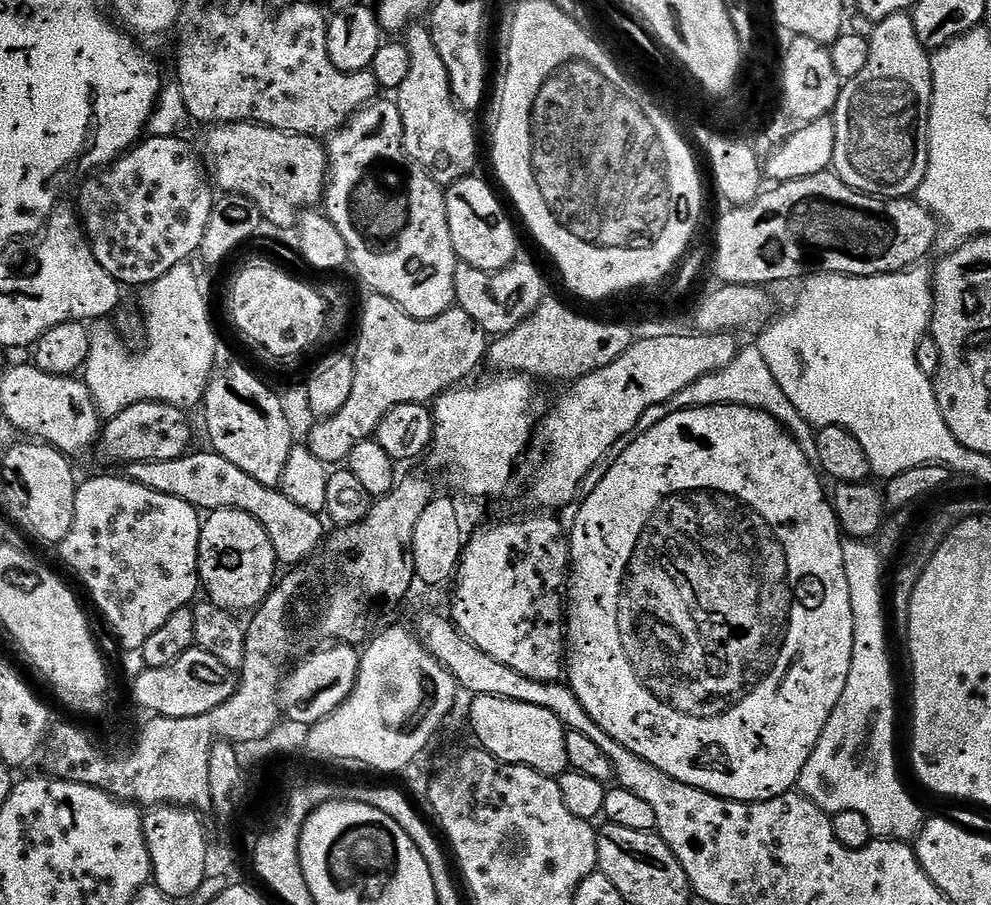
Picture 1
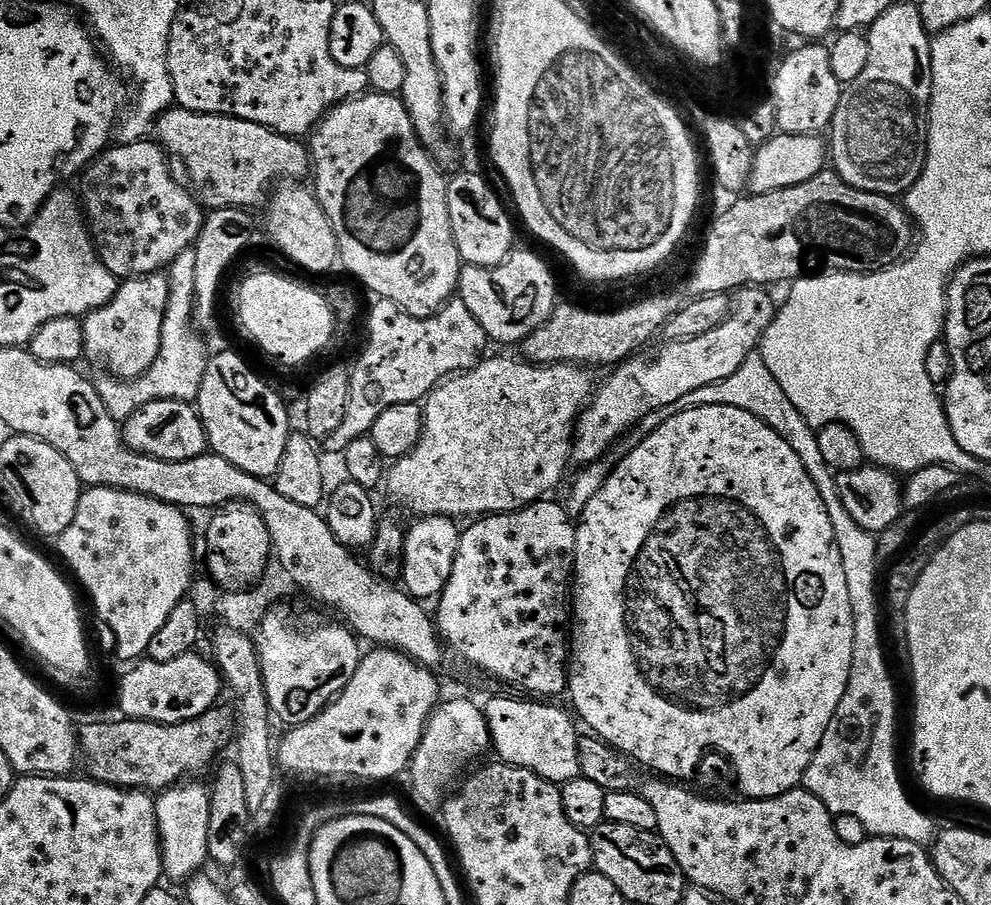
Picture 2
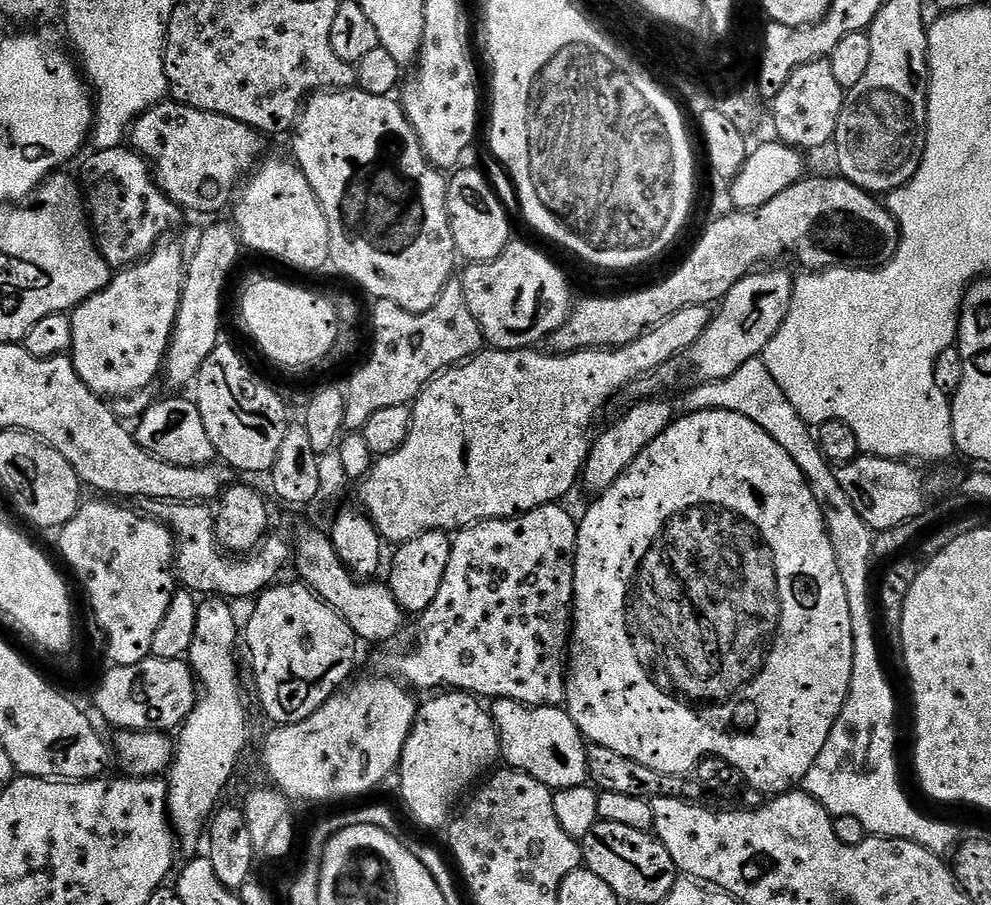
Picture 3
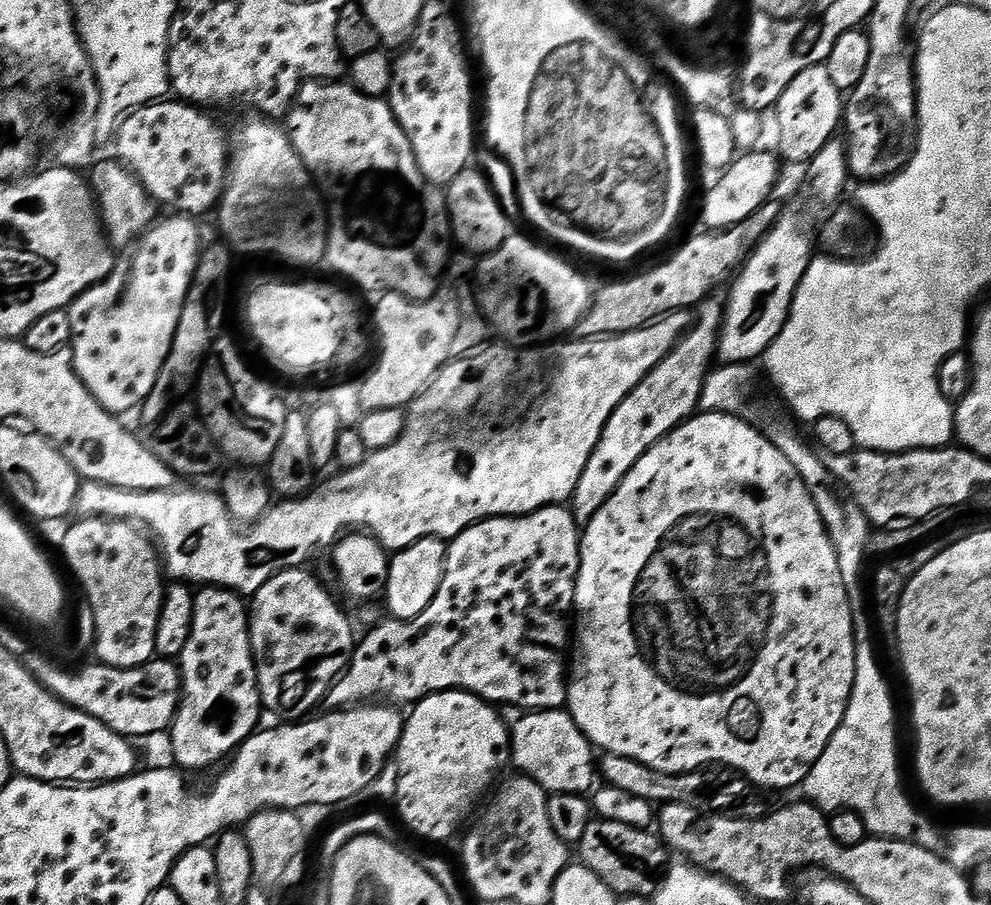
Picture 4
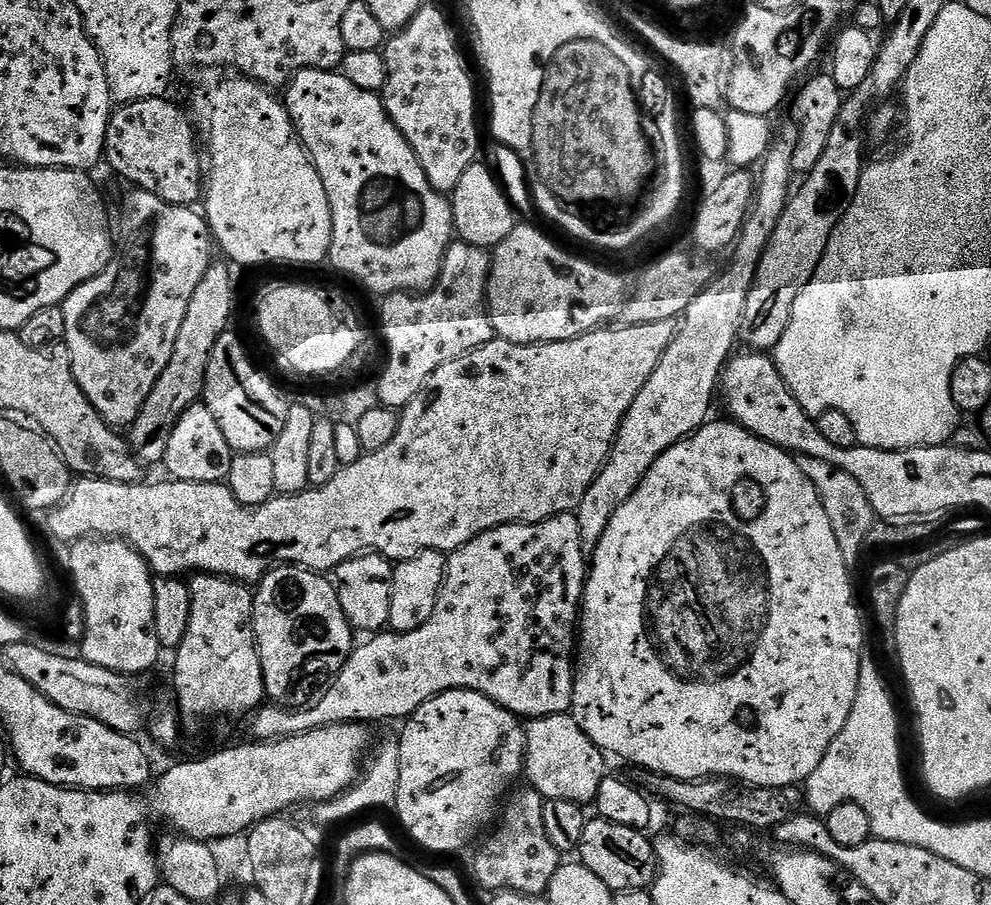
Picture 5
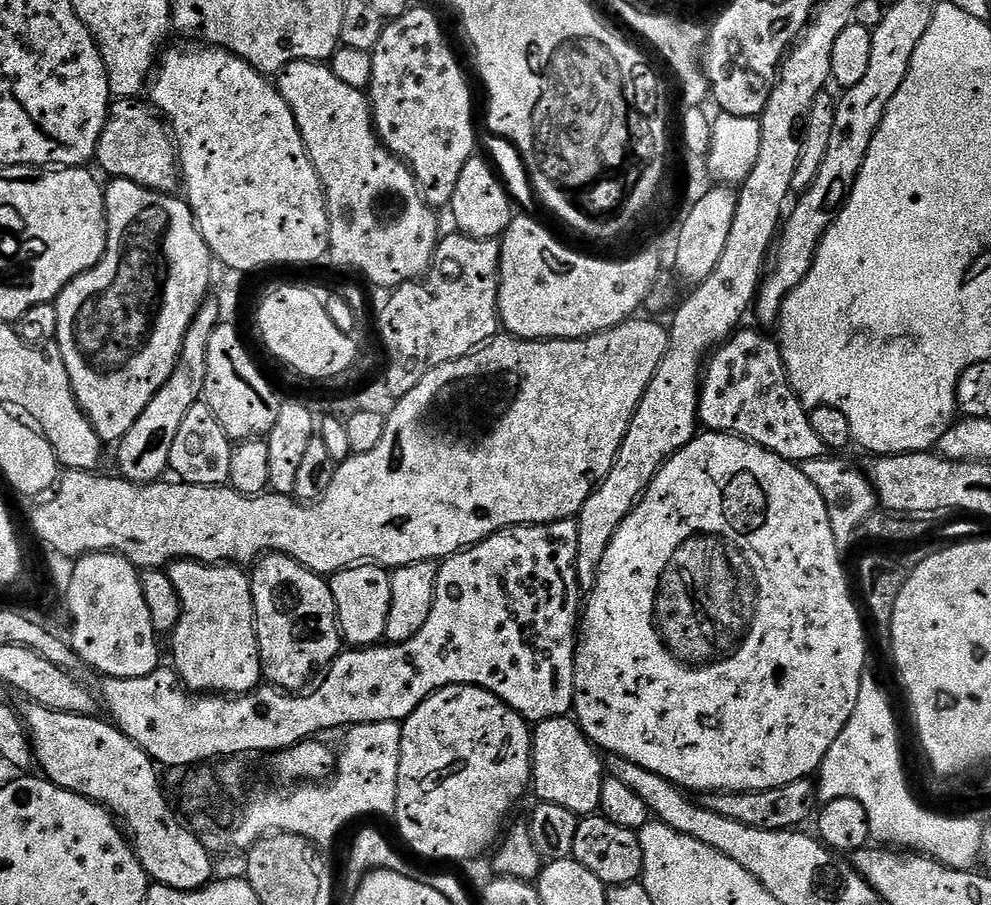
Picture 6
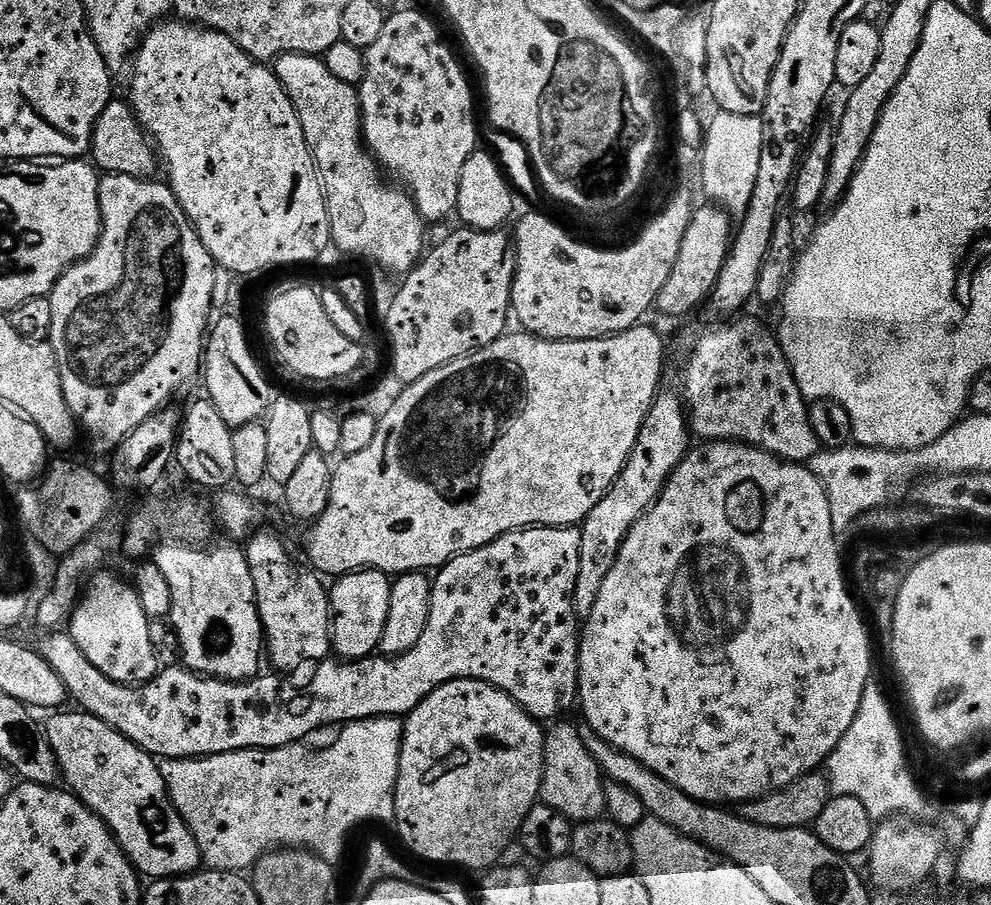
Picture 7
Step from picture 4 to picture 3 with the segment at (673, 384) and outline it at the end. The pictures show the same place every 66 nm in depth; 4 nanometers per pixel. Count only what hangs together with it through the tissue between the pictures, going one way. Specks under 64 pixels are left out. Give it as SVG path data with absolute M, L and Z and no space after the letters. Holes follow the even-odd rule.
M644 398L641 404L636 404L628 413L625 414L621 420L616 420L604 433L597 435L593 439L589 450L588 460L584 464L584 471L582 473L582 484L592 491L592 494L599 494L604 492L615 482L623 472L634 462L634 458L638 458L638 454L642 454L642 450L646 450L646 446L650 446L650 442L654 442L654 438L658 438L658 434L662 434L662 430L666 430L668 425L674 419L672 408L664 400L652 400L656 398Z

